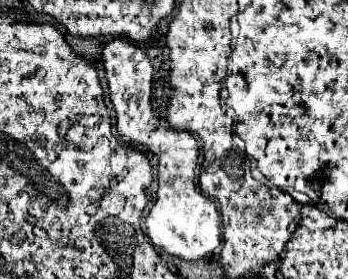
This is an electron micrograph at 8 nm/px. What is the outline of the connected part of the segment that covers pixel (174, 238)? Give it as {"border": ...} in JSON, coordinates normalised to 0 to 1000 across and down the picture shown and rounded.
{"border":[[[325,140],[296,168],[296,233],[313,297],[313,355],[336,412],[336,477],[365,513],[399,513],[457,577],[457,677],[451,720],[434,742],[417,806],[422,842],[445,885],[497,921],[560,935],[612,907],[635,878],[635,763],[624,735],[560,685],[555,613],[566,591],[572,527],[543,470],[463,455],[434,398],[434,276],[440,233],[405,168],[371,140]]]}

